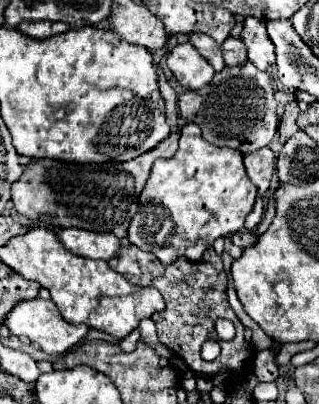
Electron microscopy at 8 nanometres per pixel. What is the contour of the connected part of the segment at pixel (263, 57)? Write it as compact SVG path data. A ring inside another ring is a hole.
M248 17L244 21L240 39L248 49L248 61L252 61L258 69L266 71L270 65L274 65L274 43L270 41L266 27L260 19Z

